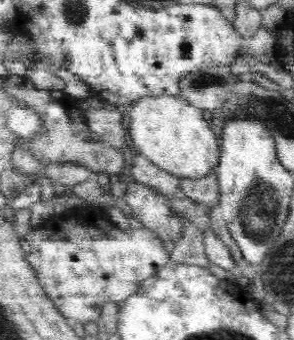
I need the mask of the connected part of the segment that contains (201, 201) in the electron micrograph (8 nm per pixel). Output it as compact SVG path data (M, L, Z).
M214 171L202 179L181 178L182 195L210 213L219 204L220 186Z

